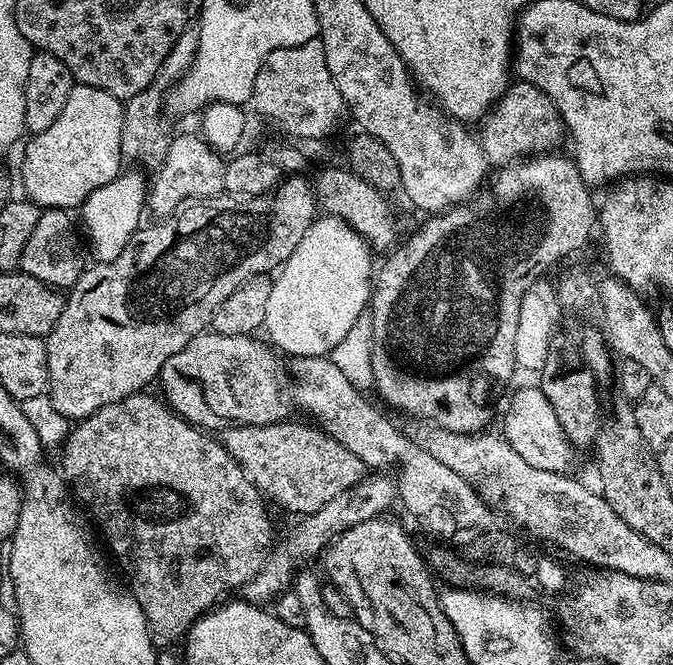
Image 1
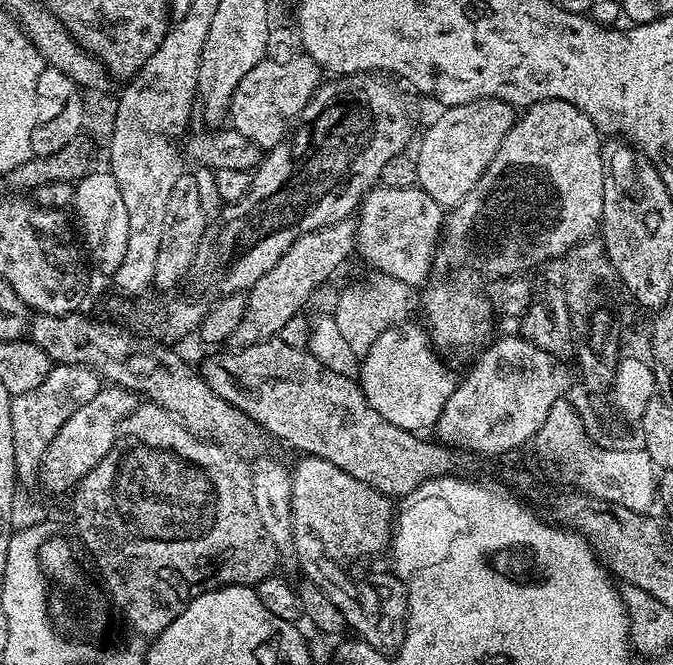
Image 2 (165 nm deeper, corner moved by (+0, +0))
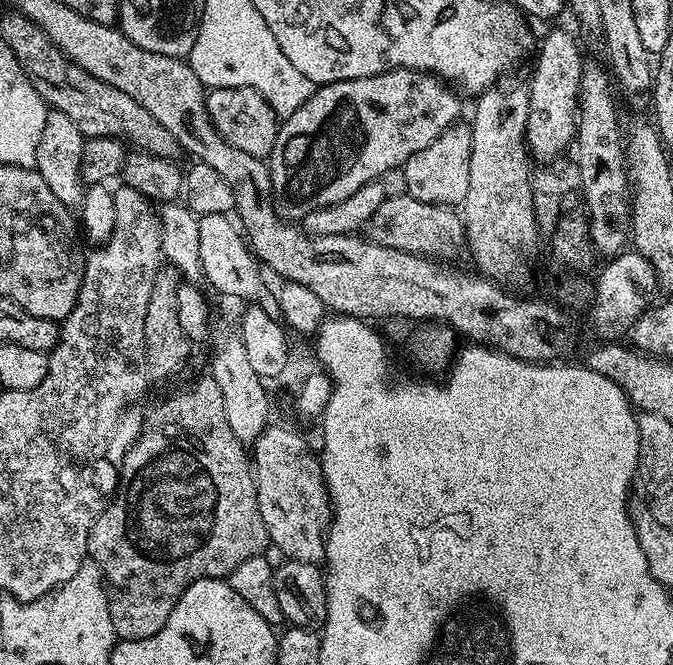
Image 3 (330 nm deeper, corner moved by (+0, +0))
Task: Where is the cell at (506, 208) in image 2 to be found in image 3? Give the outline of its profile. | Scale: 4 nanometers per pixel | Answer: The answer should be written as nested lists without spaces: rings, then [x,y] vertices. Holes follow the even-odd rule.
[[[556,28],[544,36],[544,41],[539,41],[536,56],[536,69],[532,72],[532,80],[528,84],[528,134],[526,148],[533,157],[541,156],[544,162],[552,162],[555,156],[560,156],[564,151],[571,149],[576,134],[578,119],[578,97],[580,94],[580,79],[584,69],[585,57],[580,57],[580,48],[576,40],[564,28]]]

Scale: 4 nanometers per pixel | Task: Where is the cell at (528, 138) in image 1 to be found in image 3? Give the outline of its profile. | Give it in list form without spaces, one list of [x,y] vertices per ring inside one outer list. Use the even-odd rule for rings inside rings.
[[[464,122],[451,124],[438,138],[434,138],[434,142],[430,142],[430,146],[426,146],[426,150],[414,154],[402,166],[406,174],[407,195],[427,204],[463,205],[470,186],[471,149],[471,127]]]

